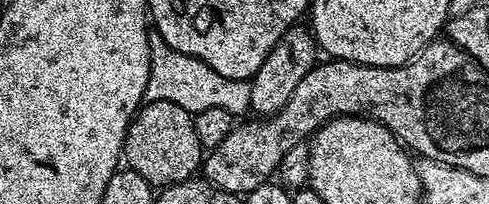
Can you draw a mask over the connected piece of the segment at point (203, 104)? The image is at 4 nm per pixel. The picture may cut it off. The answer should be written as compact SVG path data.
M155 28L149 29L148 46L150 48L150 70L144 91L146 102L173 102L174 105L181 106L193 114L206 109L224 109L233 116L239 116L250 110L251 81L222 77L200 59L174 50L162 38L161 32Z

